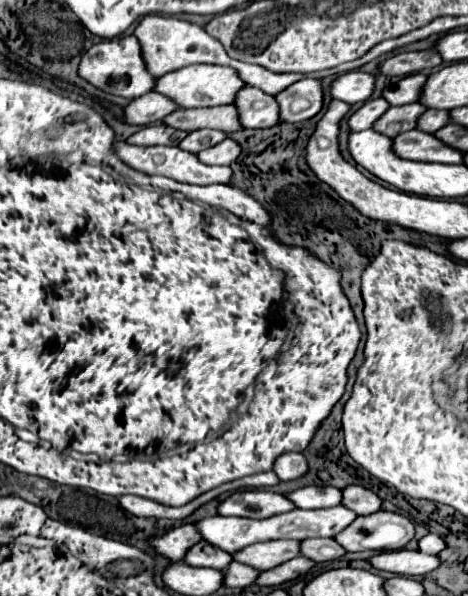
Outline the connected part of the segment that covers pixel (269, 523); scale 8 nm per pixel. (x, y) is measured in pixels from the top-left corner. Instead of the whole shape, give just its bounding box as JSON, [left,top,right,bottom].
[197,506,357,554]

